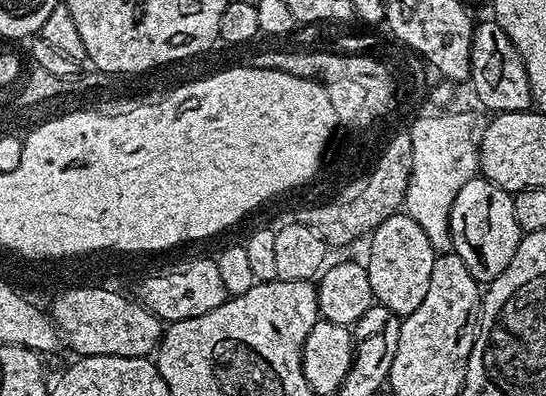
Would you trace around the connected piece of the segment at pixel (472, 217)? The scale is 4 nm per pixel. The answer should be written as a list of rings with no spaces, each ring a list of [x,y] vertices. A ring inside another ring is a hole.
[[[481,175],[473,177],[471,181],[464,183],[464,187],[460,187],[452,203],[450,243],[453,252],[458,253],[460,259],[464,259],[475,281],[495,281],[504,271],[504,267],[508,267],[512,255],[516,255],[516,247],[523,236],[516,223],[511,193],[496,187]]]

